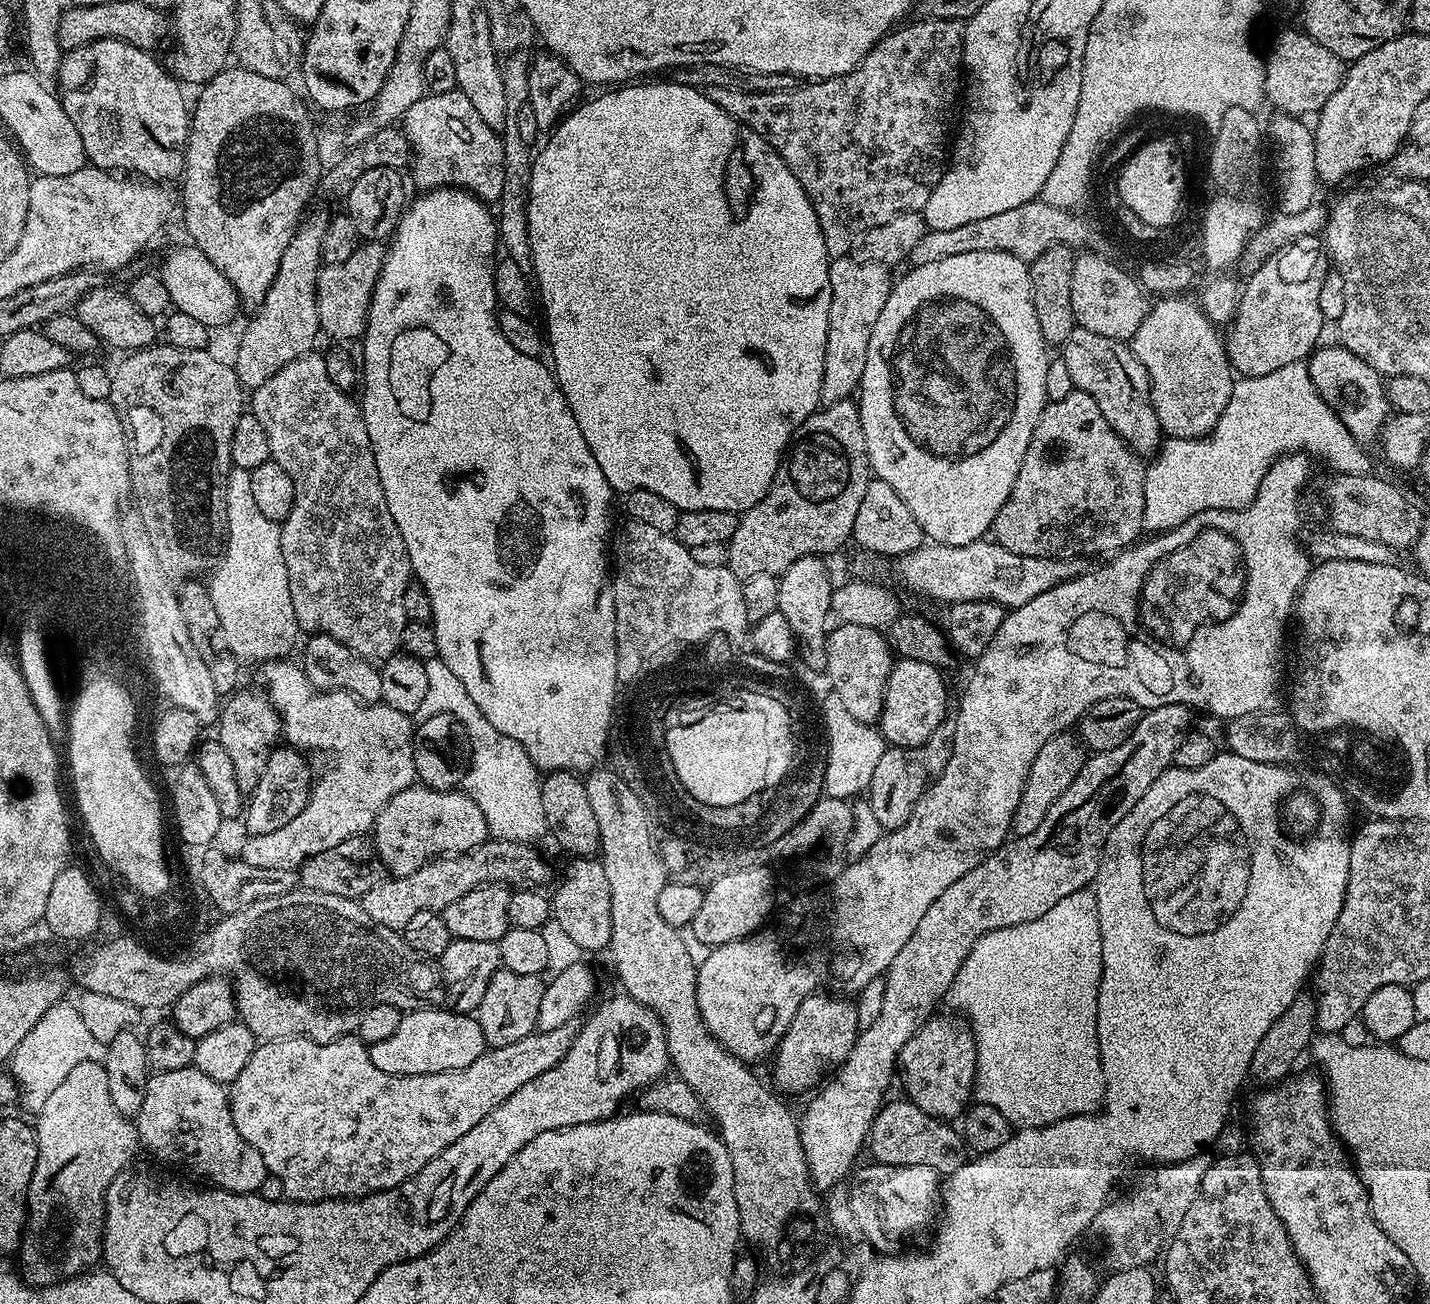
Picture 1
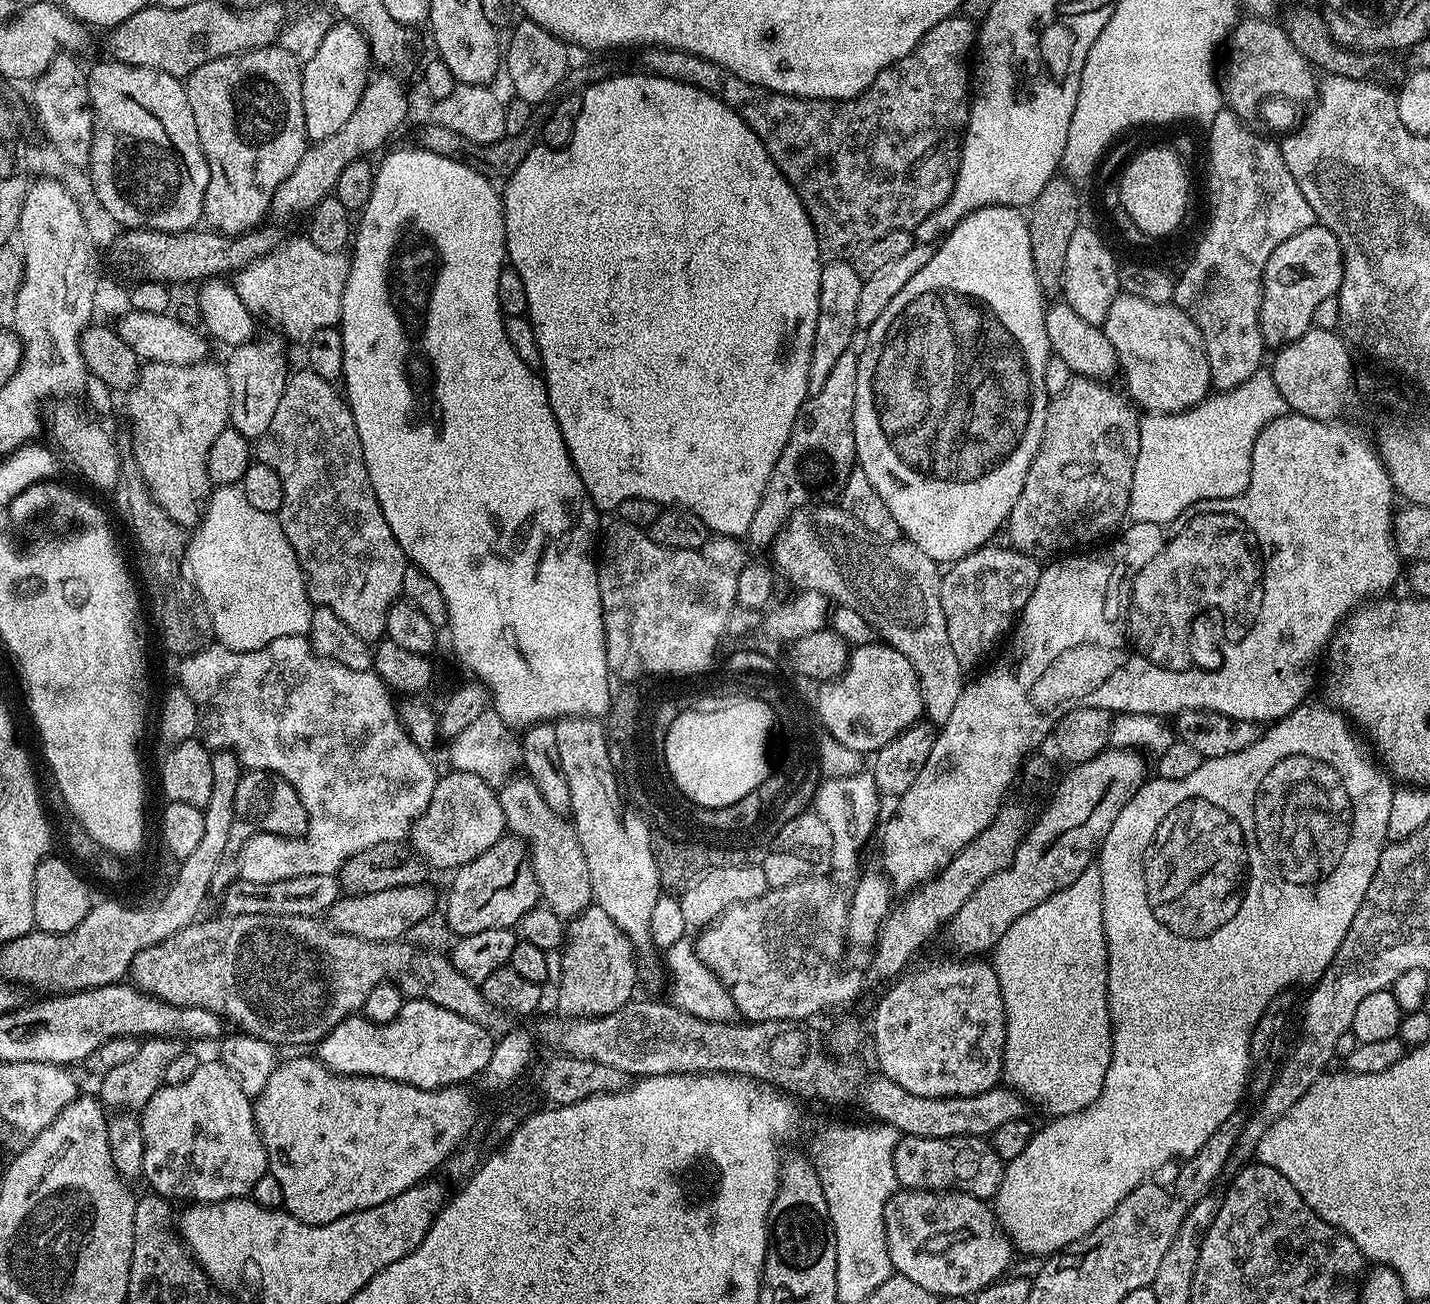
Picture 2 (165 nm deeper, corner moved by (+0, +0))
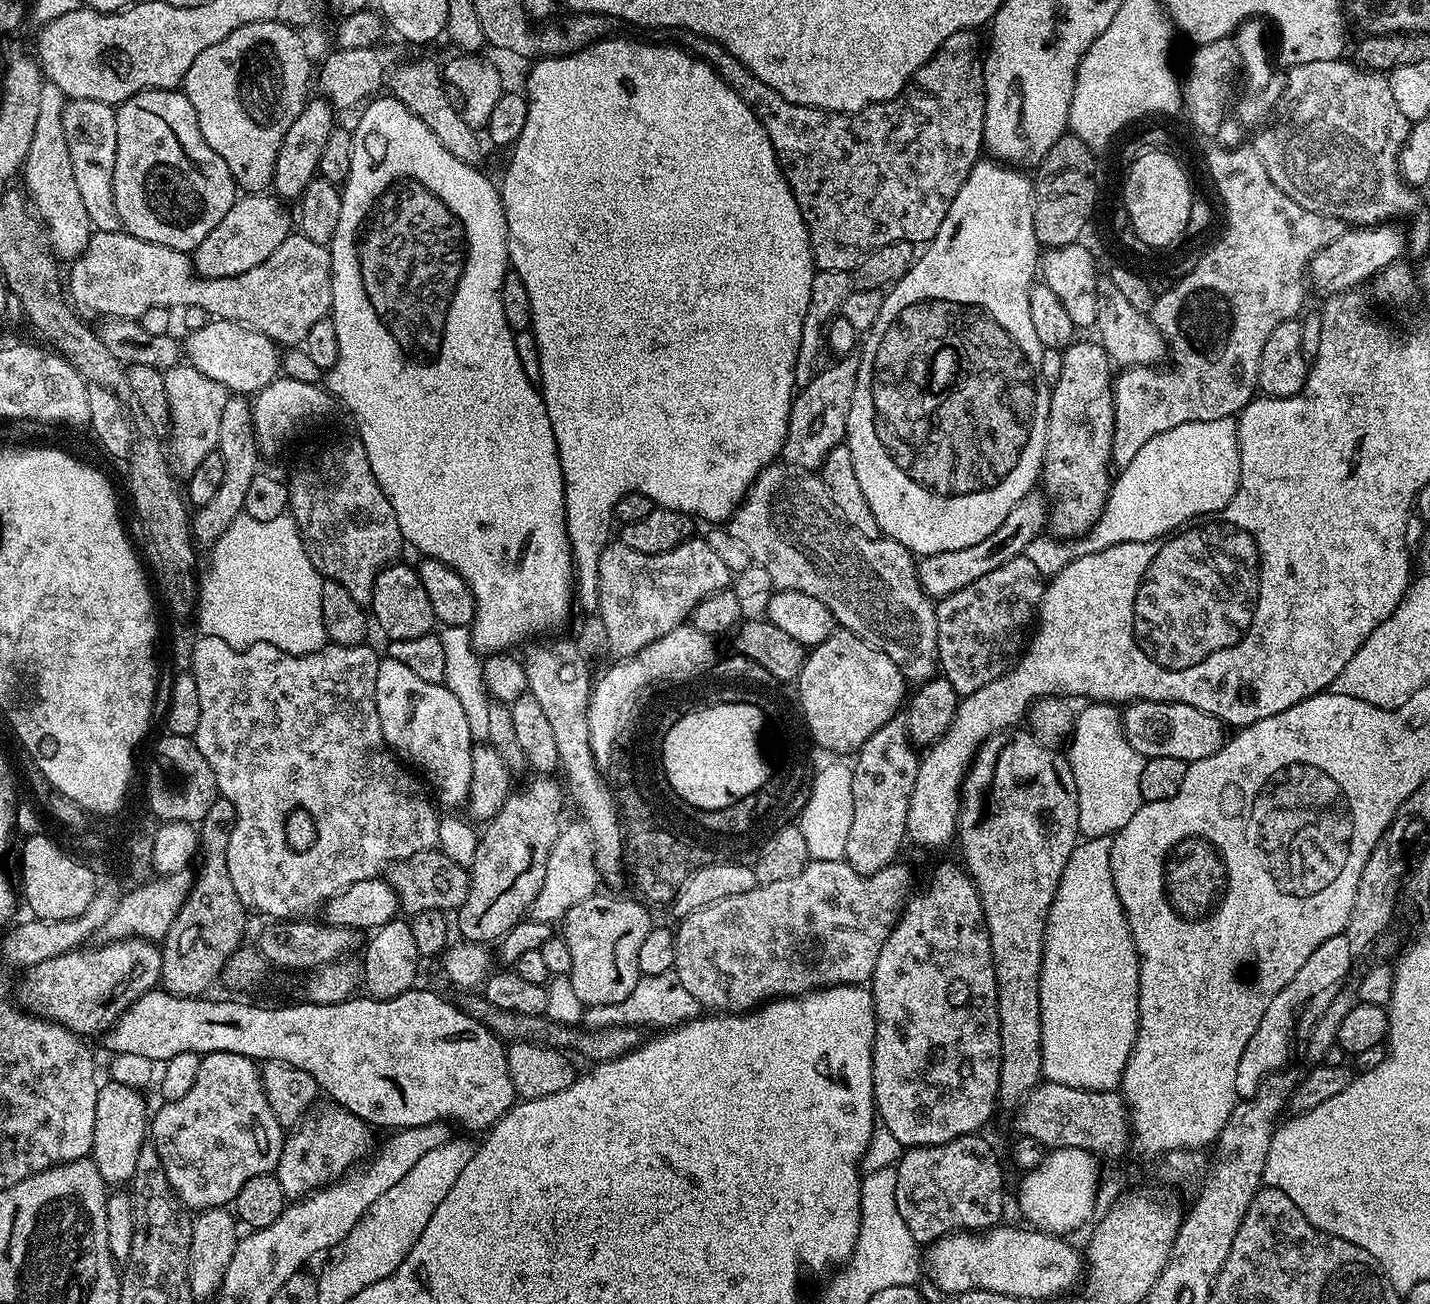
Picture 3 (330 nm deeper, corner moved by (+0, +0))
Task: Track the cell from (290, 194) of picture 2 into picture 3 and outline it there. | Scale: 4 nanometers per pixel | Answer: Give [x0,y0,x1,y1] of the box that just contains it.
[191,194,294,280]

